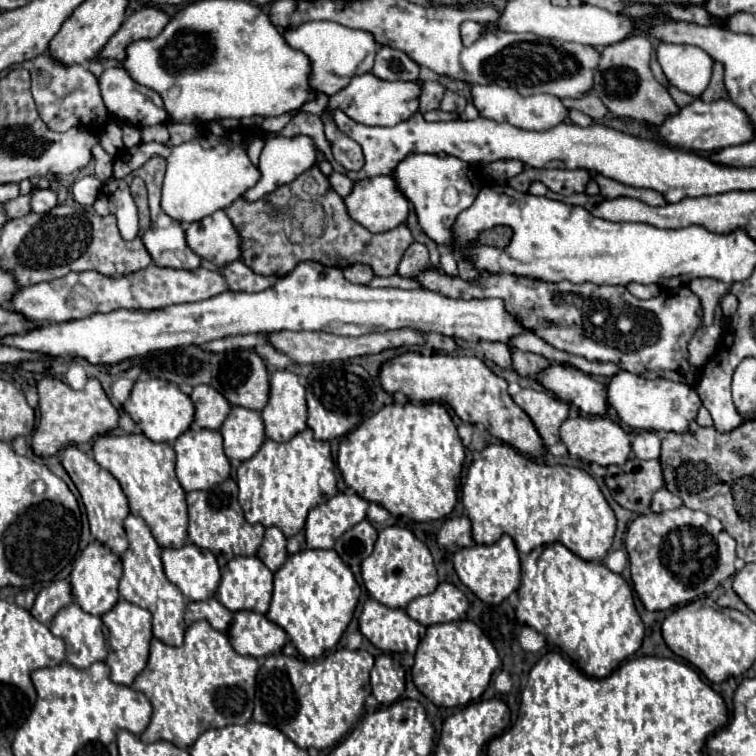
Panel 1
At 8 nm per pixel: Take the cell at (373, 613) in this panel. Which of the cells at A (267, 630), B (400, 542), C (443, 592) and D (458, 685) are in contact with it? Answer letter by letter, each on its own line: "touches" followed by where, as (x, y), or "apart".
A: apart
B: touches (385, 604)
C: touches (413, 618)
D: touches (417, 645)

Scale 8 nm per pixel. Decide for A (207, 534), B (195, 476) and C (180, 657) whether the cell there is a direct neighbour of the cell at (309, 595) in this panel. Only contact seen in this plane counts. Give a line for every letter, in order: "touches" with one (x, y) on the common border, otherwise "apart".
A: apart
B: apart
C: apart

